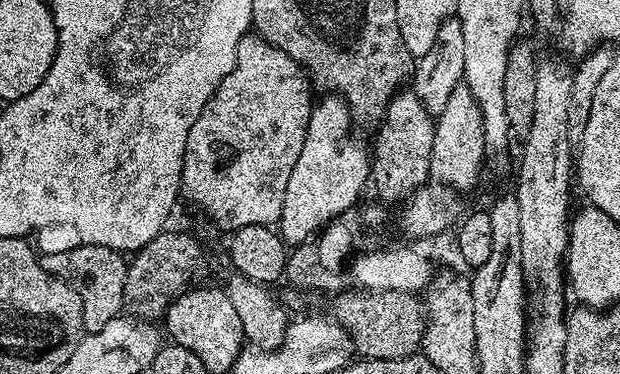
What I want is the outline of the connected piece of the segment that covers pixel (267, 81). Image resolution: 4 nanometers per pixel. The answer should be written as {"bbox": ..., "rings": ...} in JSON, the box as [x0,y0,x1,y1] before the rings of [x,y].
{"bbox":[181,32,313,232],"rings":[[[248,32],[237,44],[235,67],[213,92],[209,104],[189,128],[187,151],[183,161],[181,194],[195,206],[200,206],[221,229],[226,232],[240,230],[242,226],[274,227],[285,204],[285,188],[301,144],[305,144],[307,125],[313,105],[313,87],[306,69],[290,54],[281,52],[258,34]]]}

